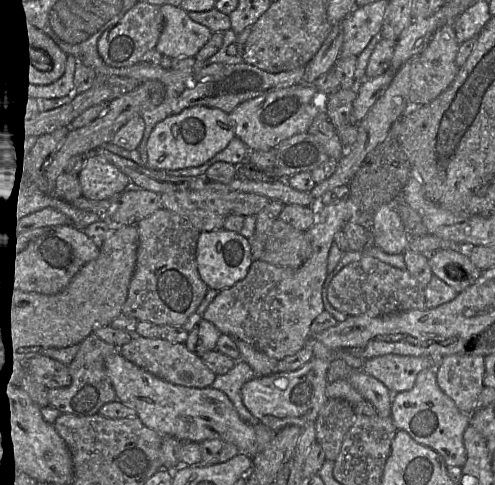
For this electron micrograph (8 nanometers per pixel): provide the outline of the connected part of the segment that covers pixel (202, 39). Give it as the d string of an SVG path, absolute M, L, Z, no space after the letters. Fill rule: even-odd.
M160 6L164 26L155 50L169 58L194 57L210 40L212 32L194 22L181 7Z

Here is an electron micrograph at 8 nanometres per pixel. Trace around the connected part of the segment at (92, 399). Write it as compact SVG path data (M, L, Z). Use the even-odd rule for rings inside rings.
M94 334L85 338L79 344L73 361L67 366L71 376L70 385L47 389L48 404L64 414L92 416L98 414L103 405L116 401L115 390L105 369L106 359L114 354L119 354L119 347L101 340Z

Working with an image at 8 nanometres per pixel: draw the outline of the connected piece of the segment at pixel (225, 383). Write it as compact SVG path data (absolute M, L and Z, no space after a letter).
M237 360L235 366L229 372L223 375L216 375L213 384L210 386L226 394L239 416L251 425L258 424L259 420L243 404L241 388L247 381L256 377L249 364L242 360Z

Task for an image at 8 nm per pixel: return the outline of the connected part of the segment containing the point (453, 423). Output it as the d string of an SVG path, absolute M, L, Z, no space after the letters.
M437 365L417 375L414 387L396 393L391 403L391 418L398 430L403 430L419 444L427 446L442 456L448 467L462 467L467 460L463 434L470 426L469 413L460 411L454 401L437 384Z

